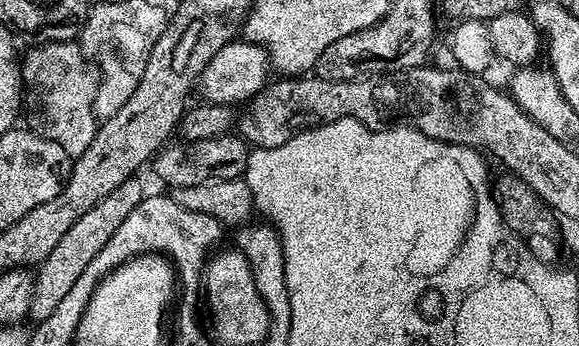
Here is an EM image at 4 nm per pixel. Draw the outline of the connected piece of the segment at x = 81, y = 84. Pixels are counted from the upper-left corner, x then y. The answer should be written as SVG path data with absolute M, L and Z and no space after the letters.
M78 41L46 42L44 46L31 46L27 55L21 58L21 77L25 95L26 125L45 140L61 144L72 160L79 158L93 144L93 136L99 130L100 123L95 117L95 93L99 87L100 73L83 53Z

